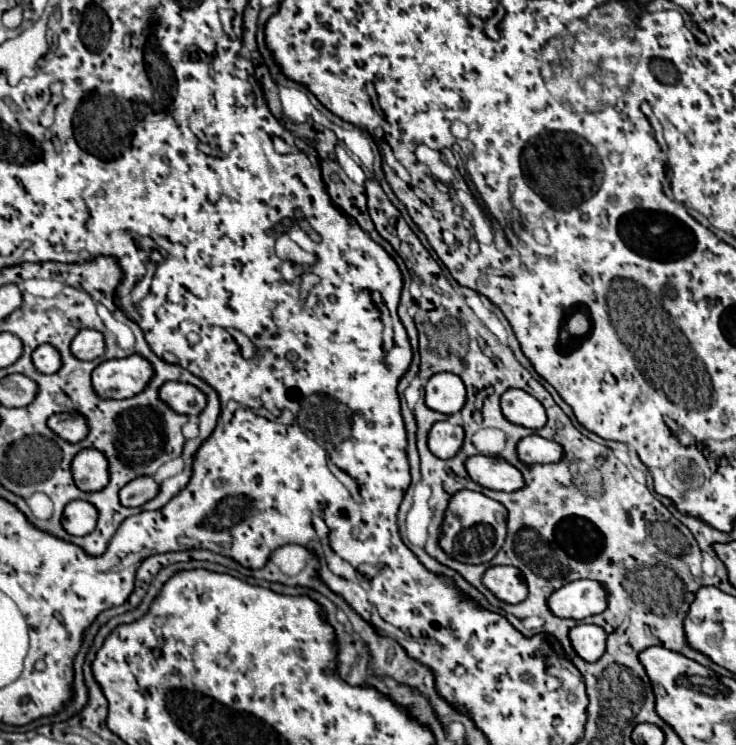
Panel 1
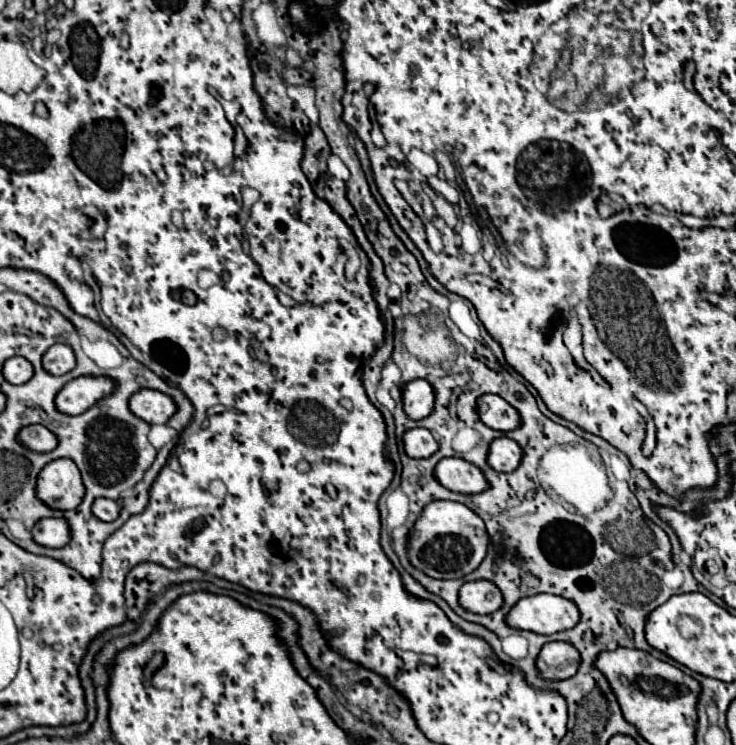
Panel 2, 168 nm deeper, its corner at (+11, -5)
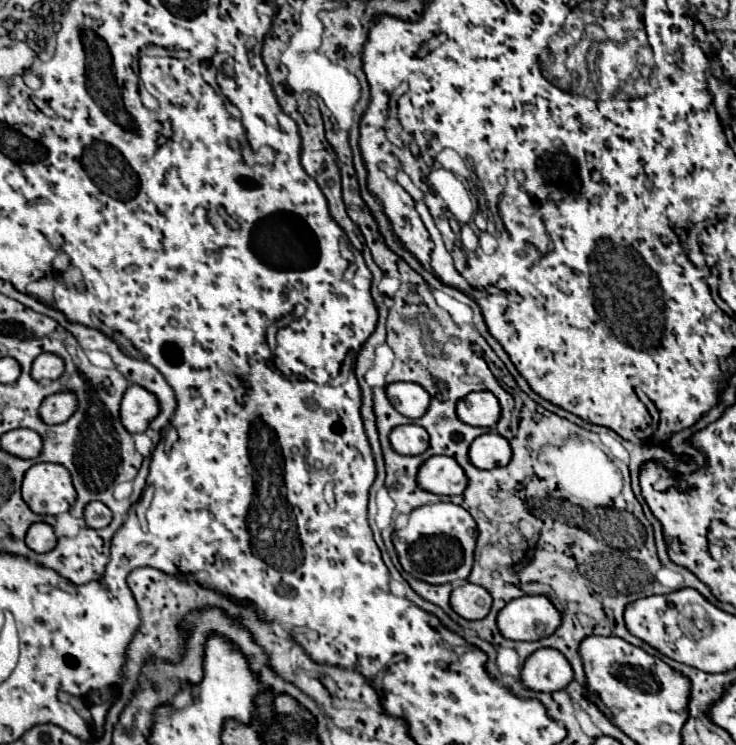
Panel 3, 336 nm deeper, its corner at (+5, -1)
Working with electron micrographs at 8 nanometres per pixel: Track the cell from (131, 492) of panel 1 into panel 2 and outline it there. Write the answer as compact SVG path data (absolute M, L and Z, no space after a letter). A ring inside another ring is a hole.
M97 498L93 504L93 514L103 522L115 520L119 516L119 512L121 512L121 504L111 498Z

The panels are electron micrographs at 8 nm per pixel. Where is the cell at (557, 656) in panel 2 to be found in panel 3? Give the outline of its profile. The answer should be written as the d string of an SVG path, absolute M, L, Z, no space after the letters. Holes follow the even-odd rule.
M541 648L525 660L519 678L529 690L555 692L563 690L573 680L573 670L559 650Z

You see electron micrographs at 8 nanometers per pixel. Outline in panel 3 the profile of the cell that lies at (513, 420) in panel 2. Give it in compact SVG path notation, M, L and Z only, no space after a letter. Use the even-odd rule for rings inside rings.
M471 392L465 398L457 400L455 412L461 422L469 426L491 428L501 414L501 406L491 392Z

